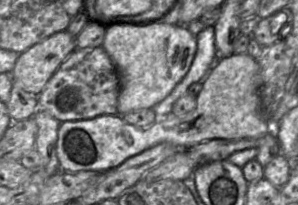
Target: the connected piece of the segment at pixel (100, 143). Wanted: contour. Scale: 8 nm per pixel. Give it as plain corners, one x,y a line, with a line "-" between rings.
247,53
232,54
214,62
203,80
195,109
184,116
178,117
170,113
148,128
131,125
119,114
61,122
56,145
60,171
105,172
164,142
184,149
215,138
261,138
272,130
272,124
264,117
258,94
260,84
260,66
257,60

